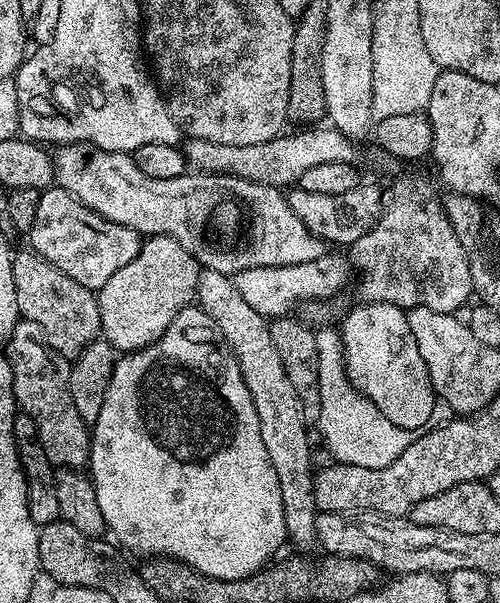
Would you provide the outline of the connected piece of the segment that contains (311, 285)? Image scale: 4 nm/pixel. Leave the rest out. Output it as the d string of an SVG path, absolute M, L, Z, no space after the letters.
M331 252L311 262L300 263L299 266L255 266L254 269L240 271L232 277L232 282L239 294L246 299L246 303L250 304L251 309L263 317L276 318L286 315L293 309L291 307L301 300L325 300L339 293L349 280L349 268L351 272L351 266L346 257L344 259Z

